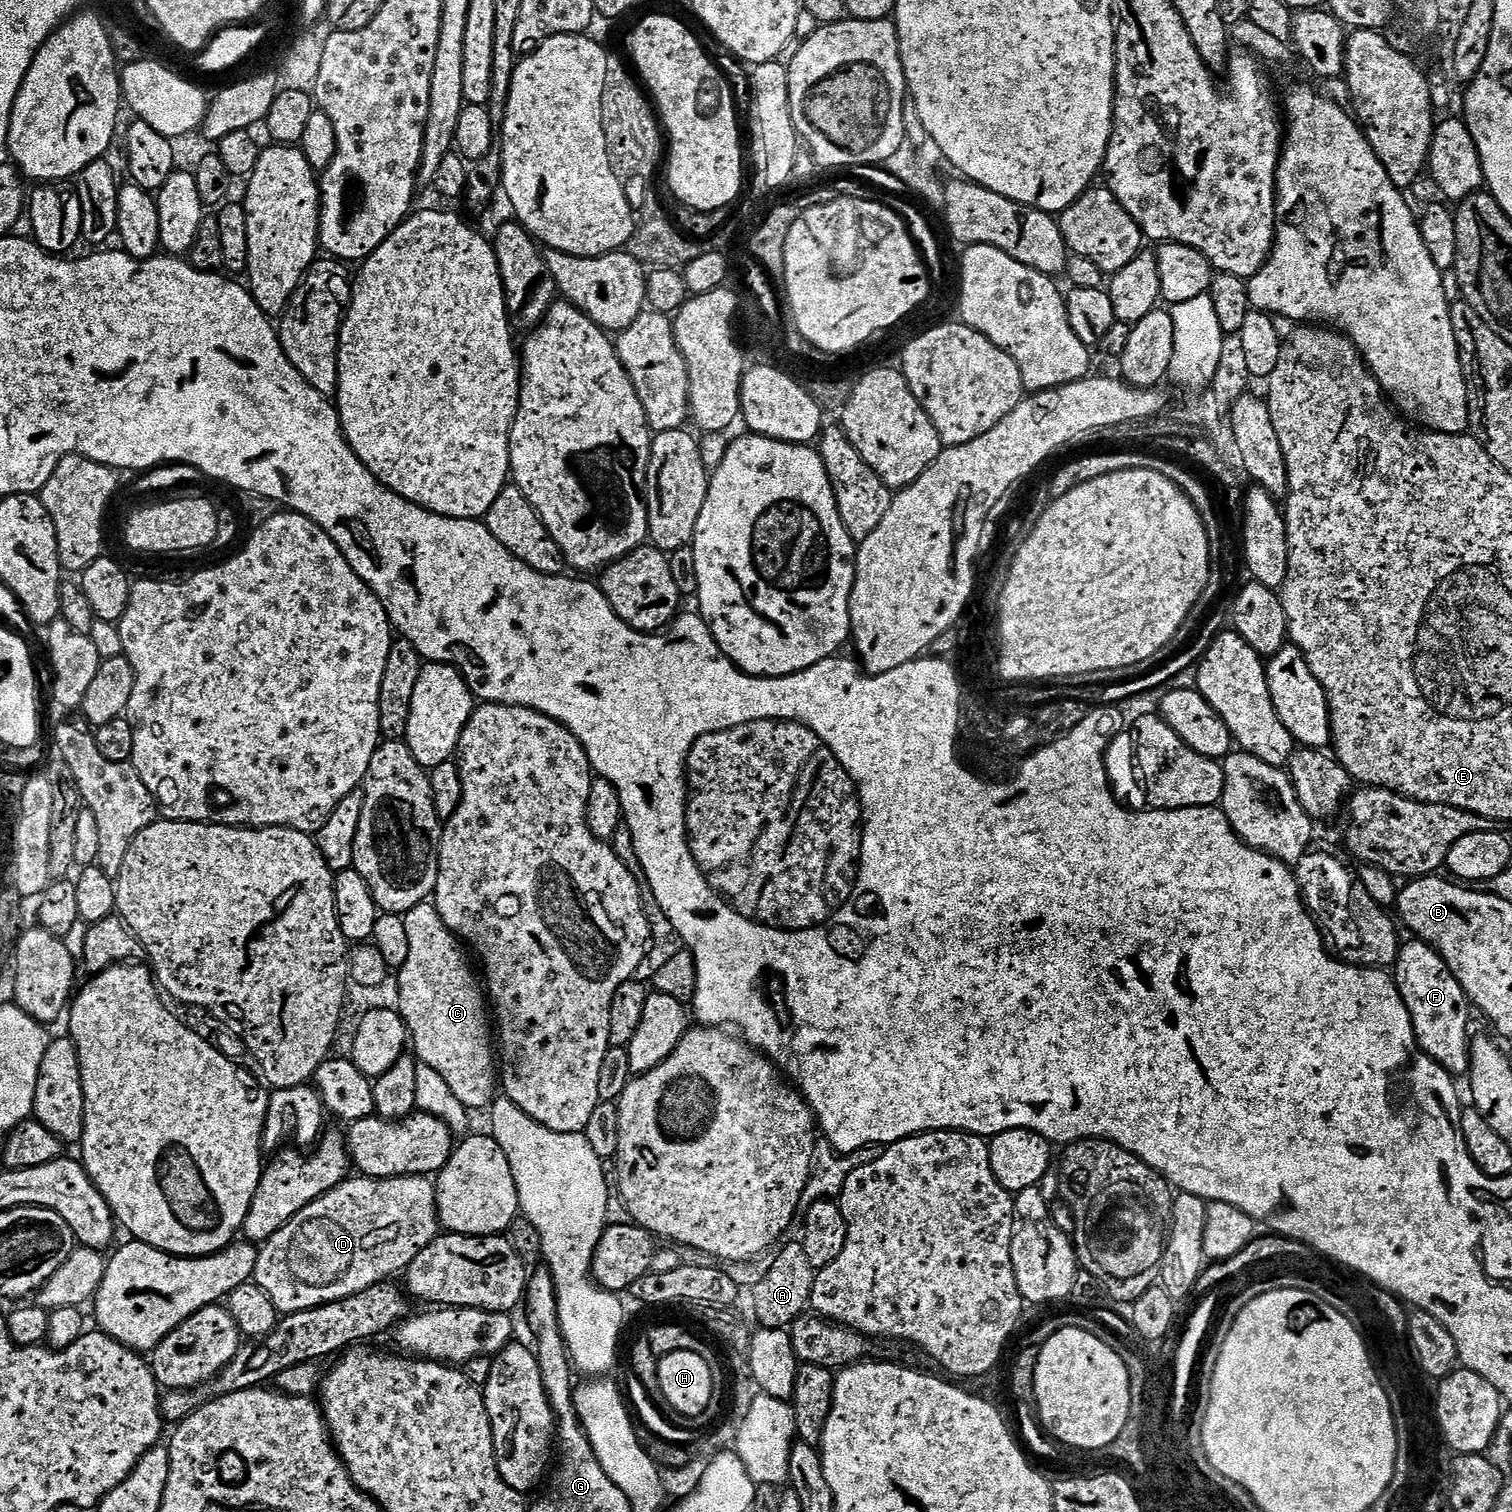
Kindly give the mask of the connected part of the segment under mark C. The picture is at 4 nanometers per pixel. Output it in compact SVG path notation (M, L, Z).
M435 903L414 906L403 913L403 918L408 953L406 962L398 970L398 1011L408 1027L411 1047L416 1047L414 1055L419 1063L442 1074L446 1086L450 1086L454 1098L458 1098L464 1108L487 1109L498 1096L498 1056L494 1051L490 1008L481 981L478 976L476 981L464 957L461 941L448 929L446 922L442 922Z

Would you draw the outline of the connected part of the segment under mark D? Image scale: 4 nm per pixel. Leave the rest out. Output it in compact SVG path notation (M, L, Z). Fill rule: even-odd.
M357 1175L310 1202L310 1206L298 1210L278 1234L259 1245L254 1283L266 1290L277 1313L317 1308L358 1294L375 1284L383 1284L395 1277L392 1276L395 1272L403 1273L408 1264L436 1239L441 1228L440 1217L436 1214L436 1186L429 1177L395 1176L376 1180L372 1176Z

